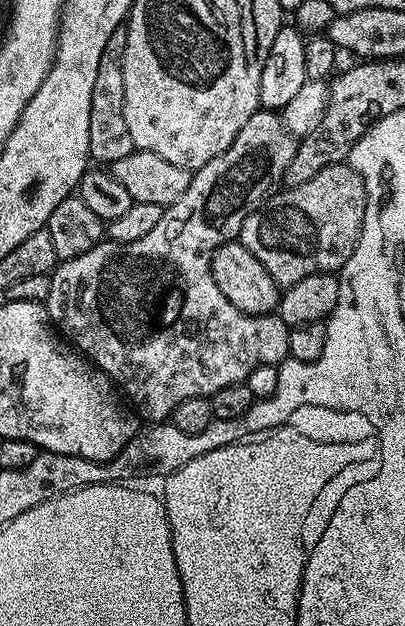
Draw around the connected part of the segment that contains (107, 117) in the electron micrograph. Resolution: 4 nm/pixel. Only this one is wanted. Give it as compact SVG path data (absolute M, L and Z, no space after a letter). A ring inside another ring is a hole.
M125 26L116 29L104 45L100 66L96 68L96 81L92 84L92 109L88 113L88 149L91 160L98 165L113 165L120 157L128 157L136 150L132 133L124 122L124 45L126 44Z

